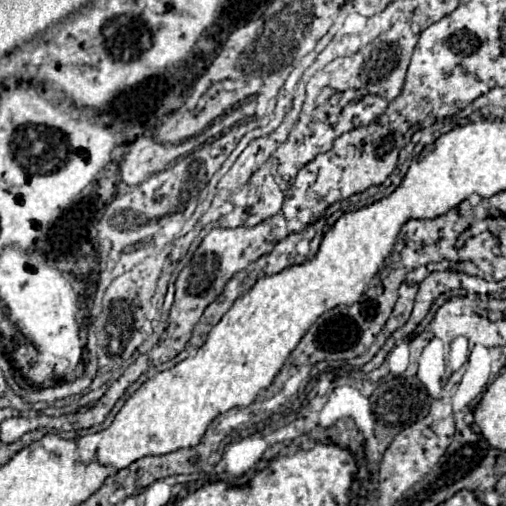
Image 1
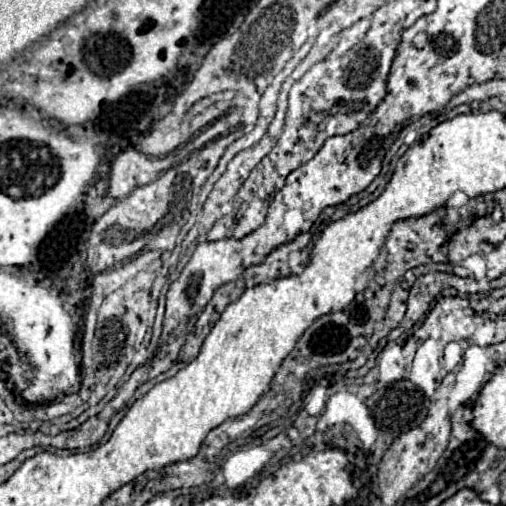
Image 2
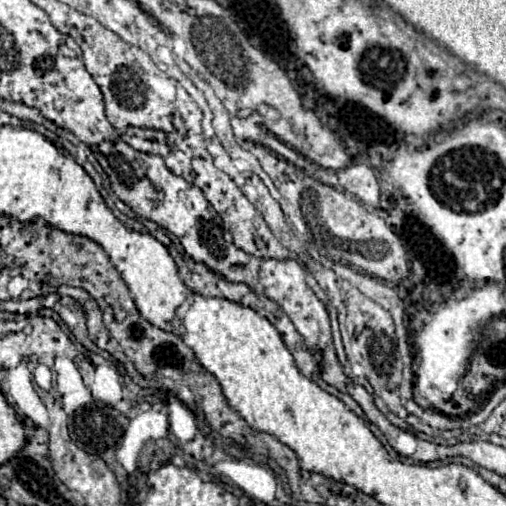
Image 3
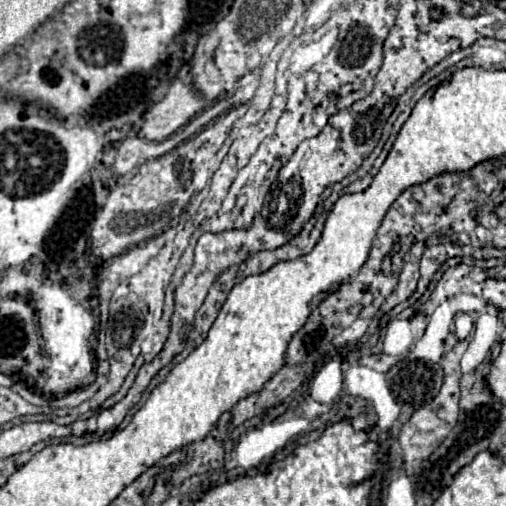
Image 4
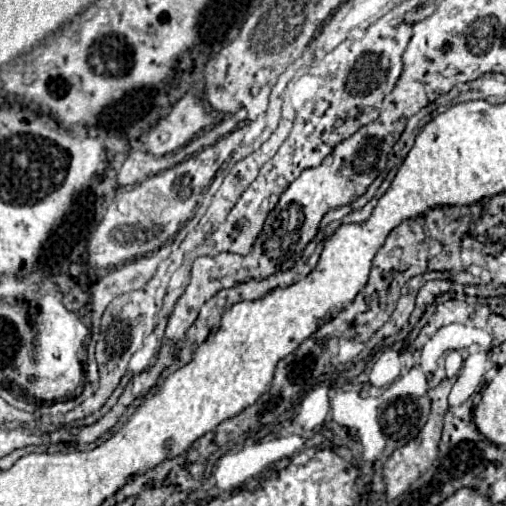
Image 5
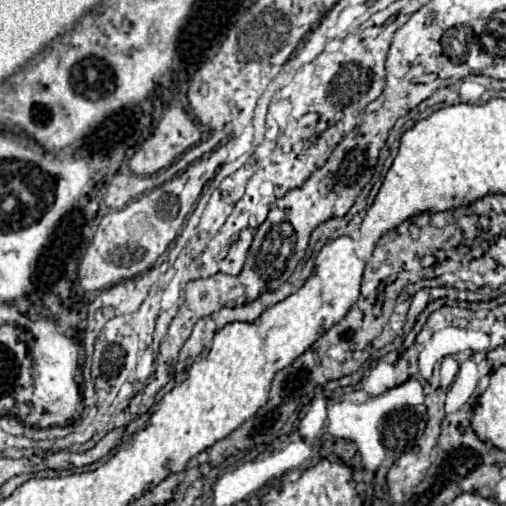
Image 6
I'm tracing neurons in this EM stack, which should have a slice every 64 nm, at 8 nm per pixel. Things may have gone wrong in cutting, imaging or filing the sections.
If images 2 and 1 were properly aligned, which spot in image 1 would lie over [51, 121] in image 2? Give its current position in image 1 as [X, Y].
[69, 103]

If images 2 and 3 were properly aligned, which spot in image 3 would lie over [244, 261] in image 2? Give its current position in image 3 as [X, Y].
[249, 276]

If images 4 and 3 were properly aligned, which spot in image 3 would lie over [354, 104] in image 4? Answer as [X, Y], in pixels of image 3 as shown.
[133, 149]

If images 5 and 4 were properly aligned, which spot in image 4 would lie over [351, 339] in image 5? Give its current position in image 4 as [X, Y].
[360, 311]

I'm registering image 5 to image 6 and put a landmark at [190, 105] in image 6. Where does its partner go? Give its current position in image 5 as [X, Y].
[208, 87]

